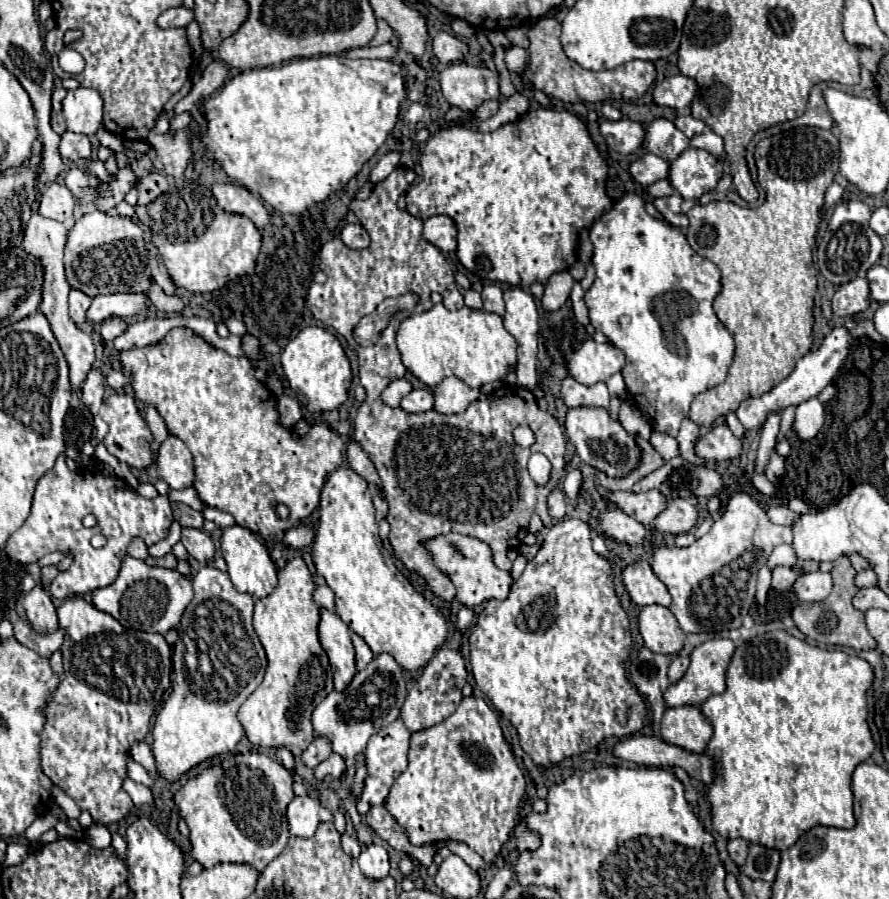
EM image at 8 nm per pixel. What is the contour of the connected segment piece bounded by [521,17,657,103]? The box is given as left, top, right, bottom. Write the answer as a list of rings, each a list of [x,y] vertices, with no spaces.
[[[553,17],[539,19],[529,29],[529,69],[521,73],[521,79],[525,85],[543,91],[547,97],[565,101],[565,103],[597,103],[597,101],[615,101],[615,99],[639,99],[647,93],[647,89],[653,85],[657,71],[651,61],[629,61],[625,65],[619,65],[615,69],[605,71],[587,71],[579,63],[571,61],[561,47],[559,41],[561,23]]]

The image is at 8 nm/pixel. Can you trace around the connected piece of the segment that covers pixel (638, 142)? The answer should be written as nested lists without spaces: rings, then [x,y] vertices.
[[[605,119],[601,123],[601,135],[609,145],[609,149],[623,155],[637,153],[643,147],[643,129],[645,129],[643,125],[629,119],[621,119],[621,121]]]

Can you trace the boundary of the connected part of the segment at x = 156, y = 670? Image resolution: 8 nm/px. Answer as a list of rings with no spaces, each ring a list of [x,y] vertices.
[[[83,597],[65,599],[65,603],[57,609],[57,615],[59,615],[59,625],[67,631],[65,643],[61,647],[65,673],[63,673],[63,679],[61,679],[61,683],[57,685],[57,689],[53,693],[53,699],[43,707],[45,727],[41,731],[41,767],[43,767],[43,773],[53,781],[53,785],[61,787],[81,809],[87,809],[91,813],[95,823],[111,825],[111,823],[117,823],[119,819],[123,819],[133,809],[133,801],[131,801],[131,797],[123,789],[123,779],[127,777],[127,759],[131,757],[129,751],[131,751],[133,743],[135,741],[143,741],[147,737],[147,733],[151,729],[151,717],[157,711],[157,707],[163,703],[165,693],[169,691],[169,685],[171,685],[169,675],[171,675],[171,669],[173,669],[173,665],[171,665],[171,647],[165,641],[165,637],[159,635],[159,633],[145,633],[145,631],[131,631],[131,629],[127,631],[117,619],[113,619],[109,613],[99,611],[93,603],[89,603]]]

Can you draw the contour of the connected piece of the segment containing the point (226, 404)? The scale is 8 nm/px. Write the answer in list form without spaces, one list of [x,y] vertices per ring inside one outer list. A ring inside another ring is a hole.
[[[171,329],[167,333],[167,337],[155,345],[149,345],[149,347],[141,347],[141,349],[131,349],[131,351],[121,351],[117,355],[117,361],[123,365],[123,369],[127,373],[131,373],[131,379],[133,379],[133,389],[135,389],[135,397],[137,401],[141,401],[145,407],[149,403],[153,403],[157,407],[157,411],[161,413],[161,417],[165,419],[167,423],[167,429],[171,435],[177,435],[193,453],[195,457],[195,483],[193,487],[197,489],[199,493],[199,499],[209,505],[209,507],[215,507],[215,509],[221,509],[221,511],[227,511],[229,515],[235,517],[235,521],[247,529],[251,529],[253,533],[259,533],[261,537],[269,537],[269,535],[279,535],[279,533],[285,533],[287,529],[299,525],[301,521],[305,521],[319,505],[319,491],[323,487],[323,481],[325,481],[325,475],[329,475],[333,469],[337,469],[341,463],[343,463],[343,449],[345,449],[345,441],[343,437],[333,431],[329,425],[325,423],[309,423],[309,431],[305,435],[295,435],[293,429],[289,427],[283,427],[279,423],[279,413],[277,413],[277,399],[271,397],[271,391],[267,389],[267,385],[263,385],[261,381],[255,379],[255,367],[251,365],[249,359],[245,357],[231,357],[227,355],[225,351],[221,349],[215,349],[213,345],[209,345],[201,335],[197,335],[195,331],[191,329]],[[275,503],[285,503],[289,509],[291,509],[291,515],[287,521],[279,519],[273,511],[273,505]]]

